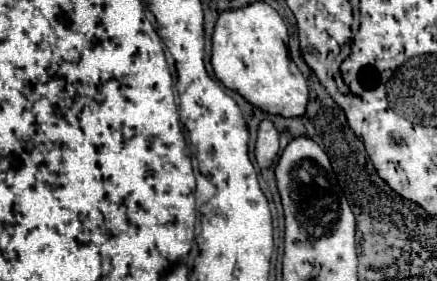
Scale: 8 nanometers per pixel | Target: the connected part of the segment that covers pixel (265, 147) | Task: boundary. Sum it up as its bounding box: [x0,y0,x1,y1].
[255,120,279,168]

